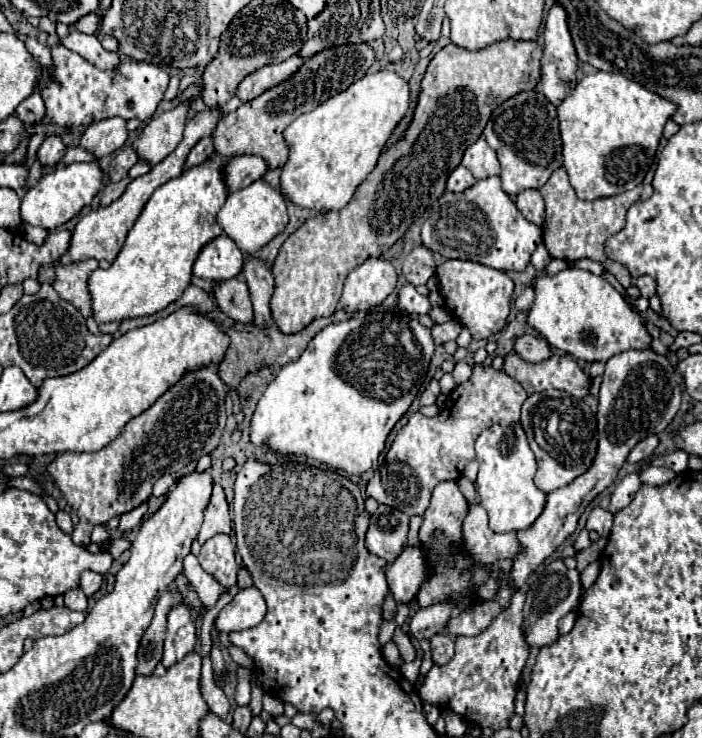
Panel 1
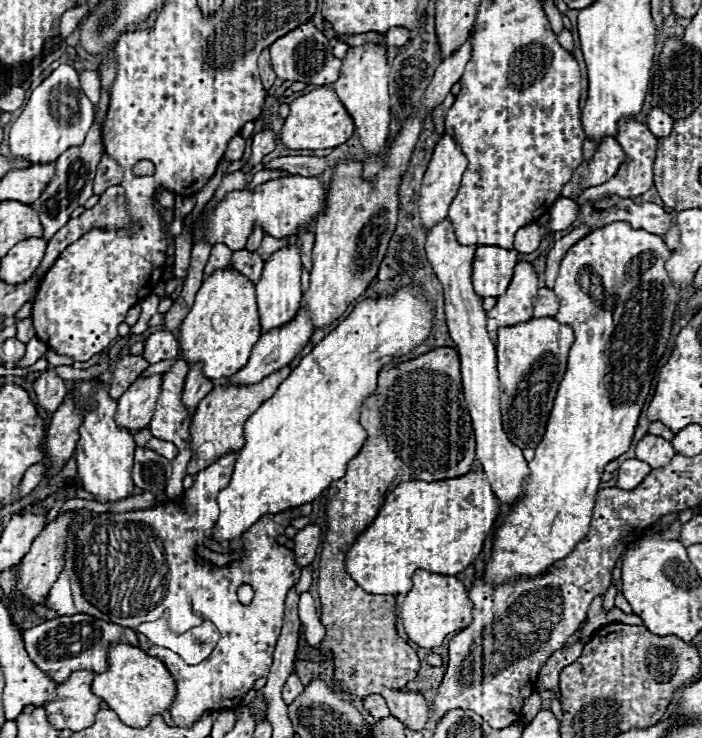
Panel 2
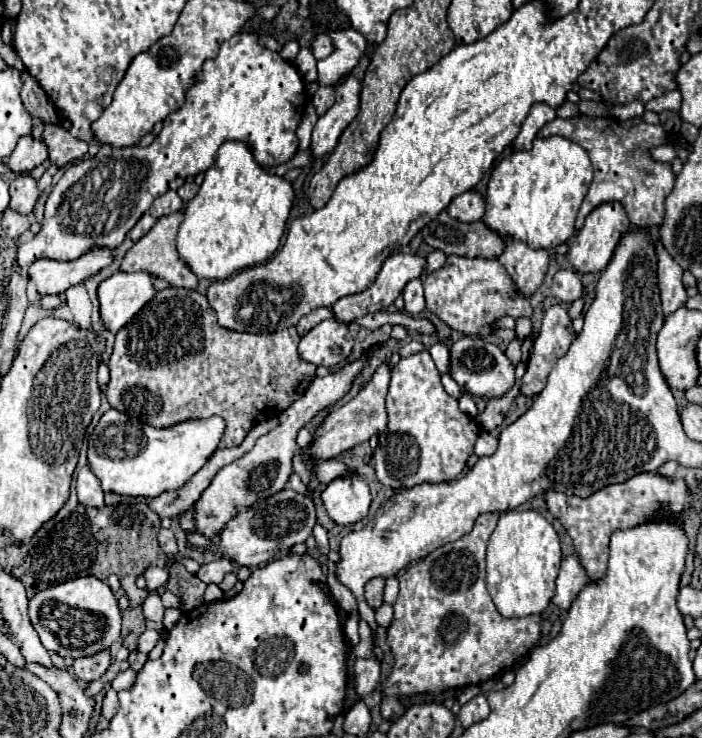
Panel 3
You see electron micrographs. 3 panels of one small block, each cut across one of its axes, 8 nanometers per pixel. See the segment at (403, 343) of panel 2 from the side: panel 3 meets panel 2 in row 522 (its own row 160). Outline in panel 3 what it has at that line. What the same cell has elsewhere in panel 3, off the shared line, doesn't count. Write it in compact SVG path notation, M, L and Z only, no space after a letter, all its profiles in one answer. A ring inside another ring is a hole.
M224 142L218 150L218 158L212 168L206 170L204 182L198 194L184 206L184 220L176 236L176 250L184 264L192 268L198 278L226 280L228 276L266 262L278 248L280 238L286 230L286 220L292 208L294 190L292 184L280 176L266 174L254 160L248 144Z

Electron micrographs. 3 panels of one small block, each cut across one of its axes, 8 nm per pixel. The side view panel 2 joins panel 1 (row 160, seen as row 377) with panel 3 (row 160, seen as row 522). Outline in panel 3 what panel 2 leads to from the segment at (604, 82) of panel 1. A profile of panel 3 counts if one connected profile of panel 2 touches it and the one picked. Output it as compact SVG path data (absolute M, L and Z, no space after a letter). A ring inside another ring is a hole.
M552 136L546 140L534 140L532 150L526 152L512 152L498 166L494 166L488 188L486 188L486 212L482 222L488 224L500 236L510 236L514 240L526 242L530 248L548 250L564 244L574 234L574 222L580 210L580 204L588 192L592 182L592 164L588 152L572 140L562 136Z

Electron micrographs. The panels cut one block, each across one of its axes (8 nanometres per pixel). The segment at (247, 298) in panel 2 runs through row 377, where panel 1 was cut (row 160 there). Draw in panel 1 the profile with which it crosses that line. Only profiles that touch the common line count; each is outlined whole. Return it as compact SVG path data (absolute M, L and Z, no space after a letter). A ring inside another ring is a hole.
M214 152L206 162L186 168L178 178L166 182L152 194L136 224L130 228L114 264L108 270L94 270L88 280L94 320L98 324L150 316L182 296L190 284L200 250L222 234L216 214L228 198L228 186L224 184L226 166L228 158Z

